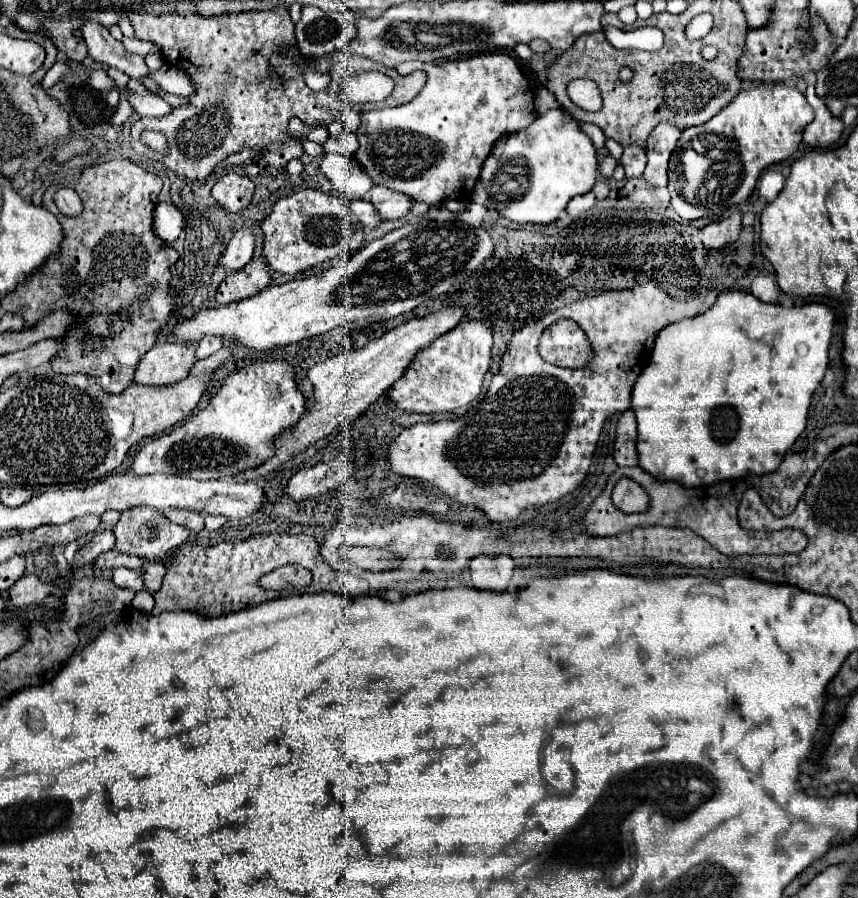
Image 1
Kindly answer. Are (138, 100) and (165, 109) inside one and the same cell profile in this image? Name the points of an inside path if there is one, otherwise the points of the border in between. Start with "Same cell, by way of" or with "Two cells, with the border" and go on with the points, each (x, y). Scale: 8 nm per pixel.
Same cell, by way of (150, 109)

